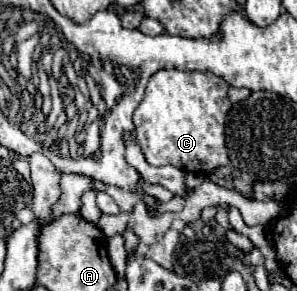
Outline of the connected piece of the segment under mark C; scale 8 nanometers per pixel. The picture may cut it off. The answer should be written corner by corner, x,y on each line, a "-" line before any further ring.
159,70
149,78
145,98
135,110
133,122
137,132
137,142
145,154
145,160
153,166
175,166
195,174
211,174
215,168
229,164
229,154
225,146
225,116
231,110
227,96
227,82
213,72
177,72

